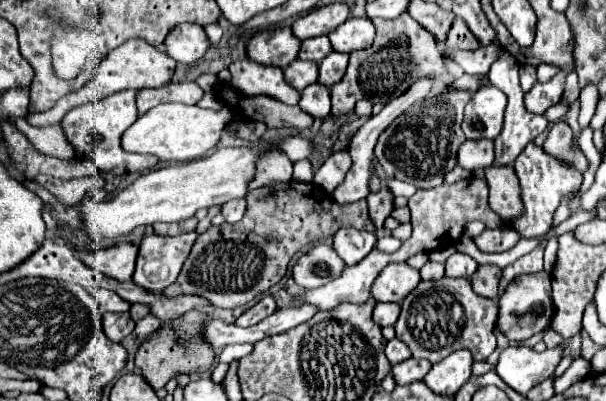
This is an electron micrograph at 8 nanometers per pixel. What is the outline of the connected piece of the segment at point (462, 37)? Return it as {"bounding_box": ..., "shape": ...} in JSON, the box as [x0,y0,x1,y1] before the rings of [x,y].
{"bounding_box":[444,18,480,50],"shape":[[[460,18],[454,20],[452,28],[448,30],[444,44],[446,44],[448,50],[476,50],[480,46],[480,42],[472,36],[468,26],[460,22]]]}

